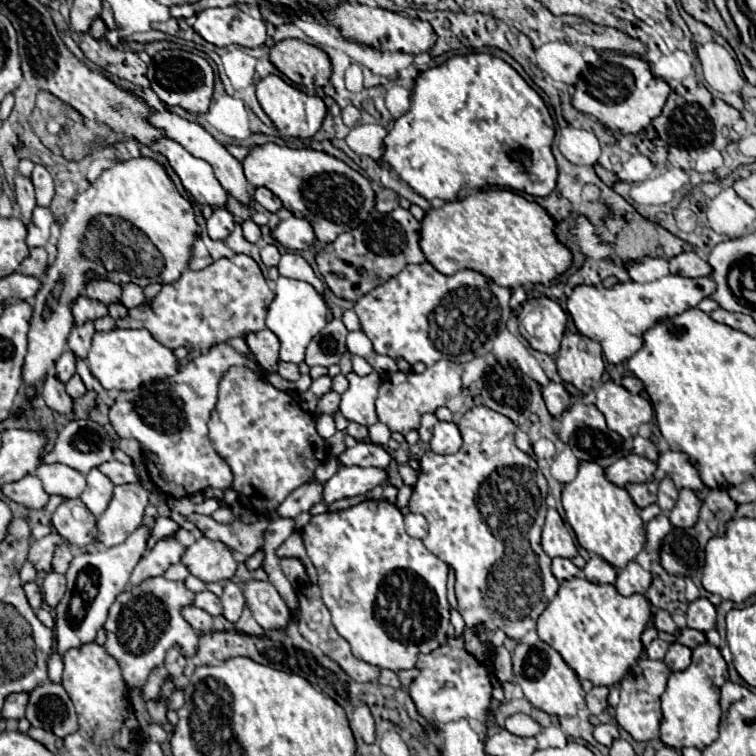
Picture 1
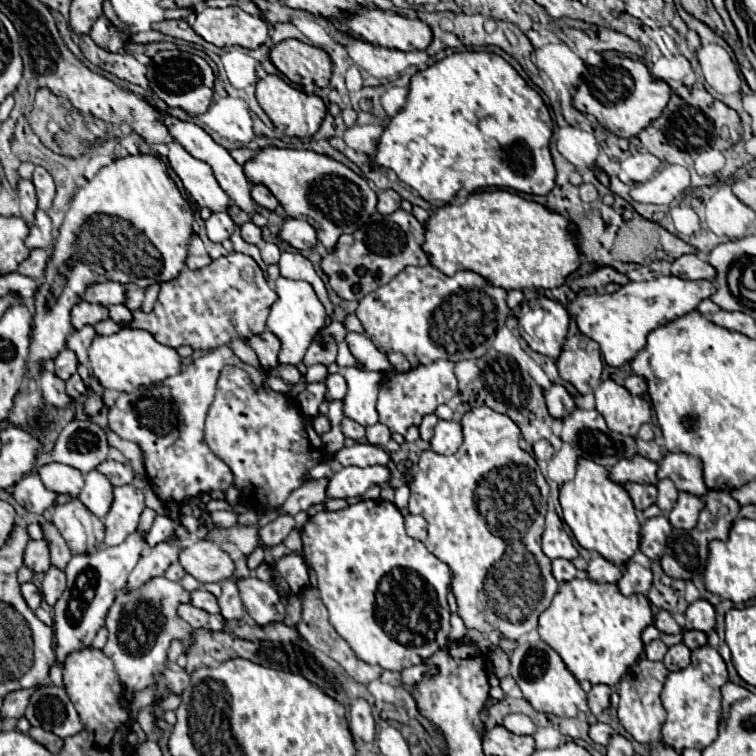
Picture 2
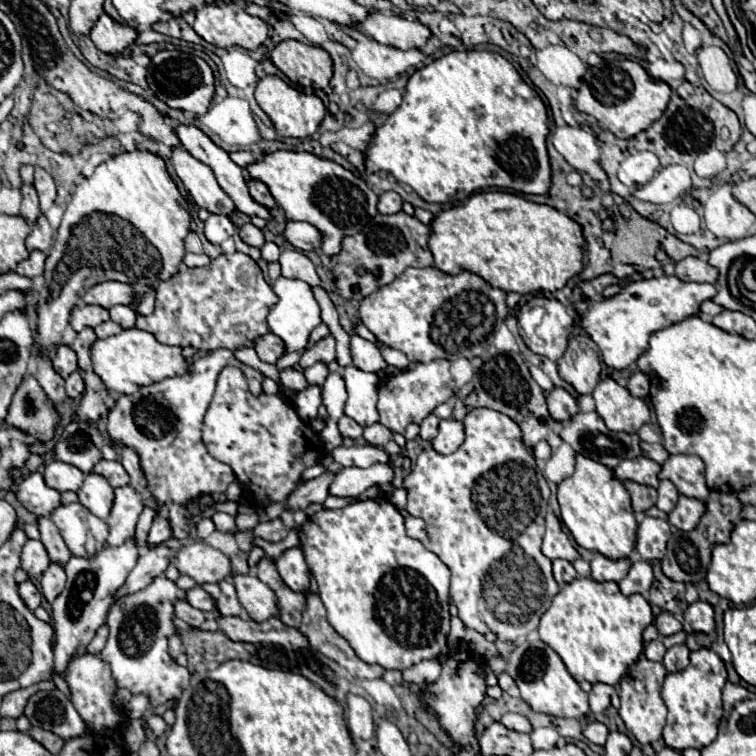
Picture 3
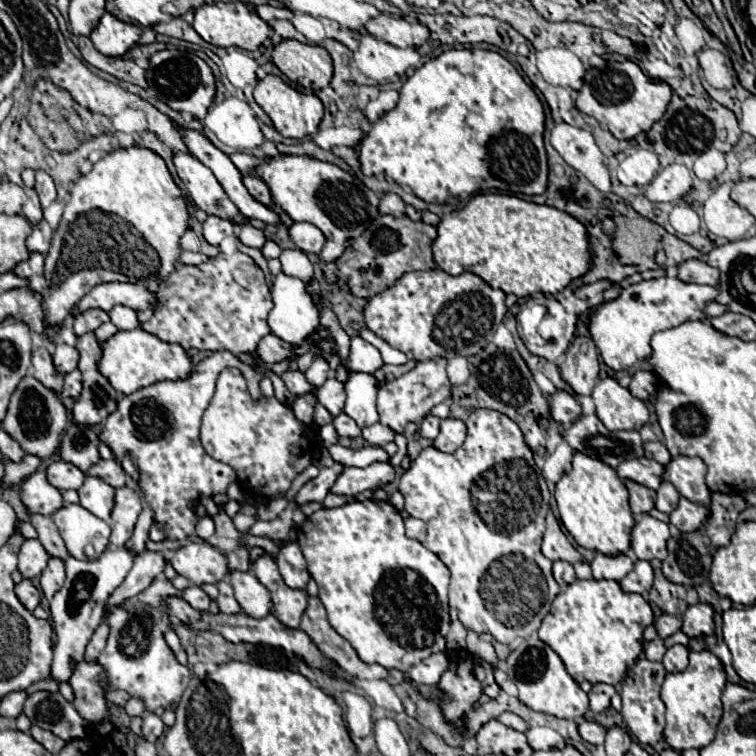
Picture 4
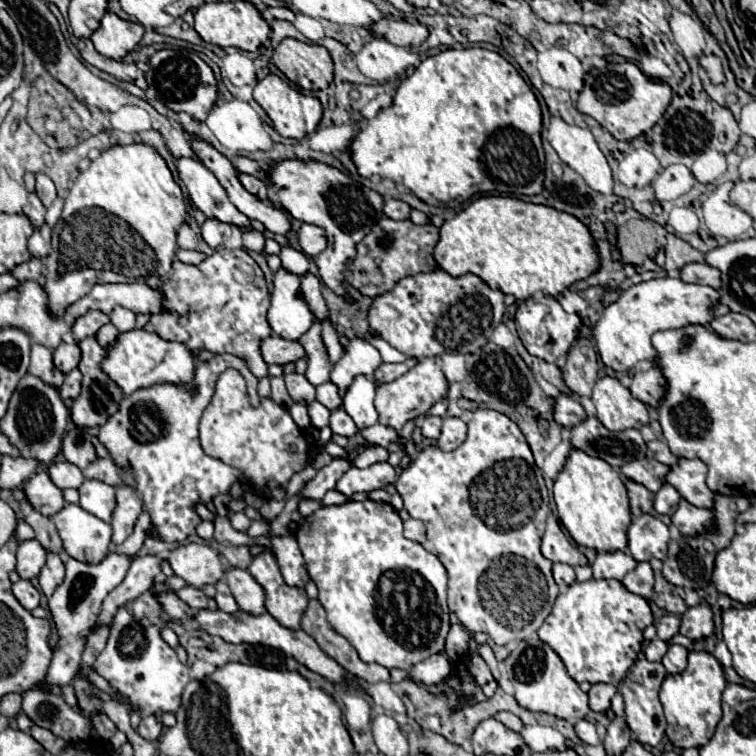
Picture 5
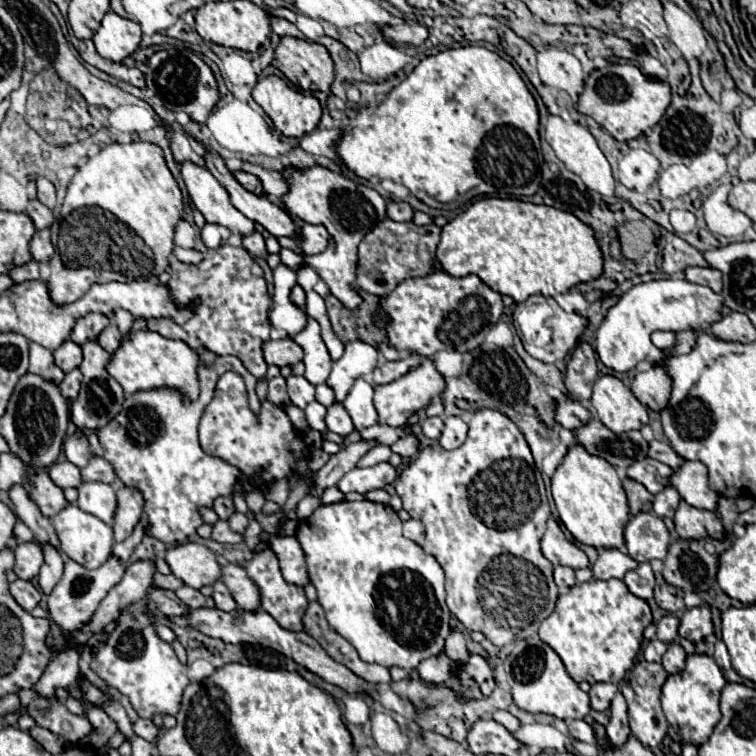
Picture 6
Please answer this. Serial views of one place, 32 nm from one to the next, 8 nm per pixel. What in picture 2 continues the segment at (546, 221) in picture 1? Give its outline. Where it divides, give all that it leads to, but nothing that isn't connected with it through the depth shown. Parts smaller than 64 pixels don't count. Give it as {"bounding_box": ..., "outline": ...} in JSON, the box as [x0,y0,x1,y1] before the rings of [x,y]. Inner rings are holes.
{"bounding_box":[424,190,578,290],"outline":[[[484,190],[468,196],[464,204],[446,204],[434,210],[424,224],[424,252],[428,254],[434,268],[442,274],[452,276],[460,270],[472,270],[484,276],[494,286],[506,290],[526,288],[556,288],[564,278],[578,268],[578,252],[574,248],[574,236],[564,216],[554,214],[542,204],[524,200],[522,196],[508,190]]]}

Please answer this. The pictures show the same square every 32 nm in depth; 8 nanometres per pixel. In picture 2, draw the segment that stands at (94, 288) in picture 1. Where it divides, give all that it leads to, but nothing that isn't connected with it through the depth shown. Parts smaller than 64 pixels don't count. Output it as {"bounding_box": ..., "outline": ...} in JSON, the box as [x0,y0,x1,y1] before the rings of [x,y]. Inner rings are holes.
{"bounding_box":[86,282,124,306],"outline":[[[98,282],[88,286],[86,290],[86,300],[88,302],[98,302],[102,306],[112,306],[112,304],[122,304],[124,302],[124,286],[118,282]]]}

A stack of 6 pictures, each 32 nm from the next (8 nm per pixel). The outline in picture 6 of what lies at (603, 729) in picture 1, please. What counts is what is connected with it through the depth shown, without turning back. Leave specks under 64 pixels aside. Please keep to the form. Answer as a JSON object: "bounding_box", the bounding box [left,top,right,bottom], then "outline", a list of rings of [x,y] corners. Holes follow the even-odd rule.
{"bounding_box":[568,720,598,746],"outline":[[[572,720],[572,722],[568,722],[568,728],[570,728],[570,732],[572,732],[574,738],[596,746],[596,742],[598,742],[596,740],[596,732],[594,732],[592,724],[588,724],[586,720]]]}

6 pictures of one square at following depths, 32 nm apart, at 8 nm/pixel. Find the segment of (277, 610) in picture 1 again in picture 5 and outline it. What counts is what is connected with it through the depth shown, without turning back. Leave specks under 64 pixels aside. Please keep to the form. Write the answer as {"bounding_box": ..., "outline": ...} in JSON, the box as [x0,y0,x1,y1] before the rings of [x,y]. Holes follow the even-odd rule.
{"bounding_box":[224,568,266,616],"outline":[[[228,568],[224,576],[228,578],[228,586],[232,588],[232,594],[244,612],[252,616],[260,616],[266,612],[264,588],[260,588],[260,584],[256,584],[256,580],[252,580],[252,576],[248,576],[246,570]]]}

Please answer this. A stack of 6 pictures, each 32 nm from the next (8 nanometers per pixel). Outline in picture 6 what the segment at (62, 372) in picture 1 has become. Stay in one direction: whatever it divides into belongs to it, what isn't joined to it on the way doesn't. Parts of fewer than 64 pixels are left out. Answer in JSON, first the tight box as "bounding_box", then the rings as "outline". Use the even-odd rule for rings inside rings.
{"bounding_box":[54,342,82,372],"outline":[[[64,342],[58,350],[54,350],[54,360],[62,372],[70,372],[72,368],[78,368],[82,360],[82,350],[74,342]]]}

